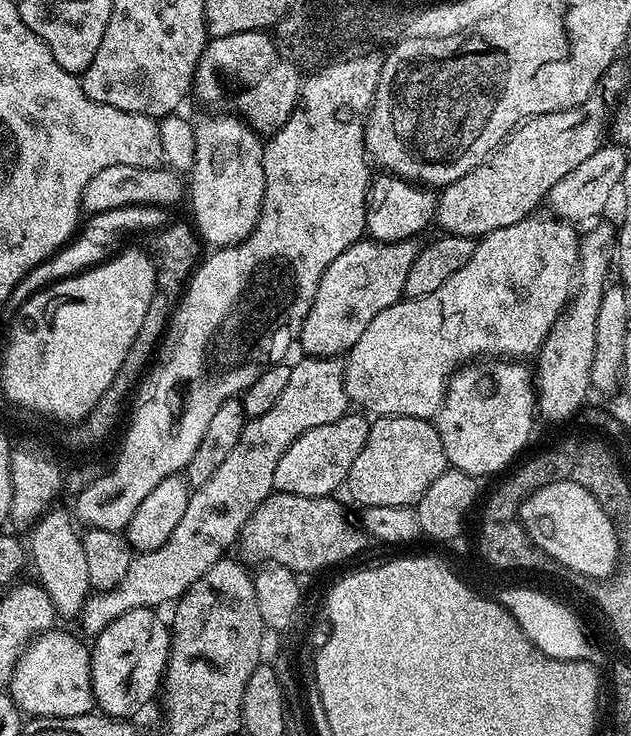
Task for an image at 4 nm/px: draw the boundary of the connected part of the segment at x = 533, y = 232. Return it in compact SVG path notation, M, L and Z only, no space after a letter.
M533 214L522 222L514 222L514 226L502 226L490 234L479 237L476 240L476 249L470 262L466 262L466 266L462 266L462 270L458 270L458 274L450 274L450 278L446 278L446 282L442 282L442 286L438 286L438 290L432 291L431 294L401 298L394 306L382 310L382 314L378 314L378 318L374 318L374 322L370 322L370 326L366 326L362 338L358 338L358 342L354 342L354 346L346 353L346 359L343 361L344 389L349 401L355 407L356 404L360 407L357 409L363 410L373 417L409 416L410 418L432 420L442 406L444 395L448 389L448 380L452 377L452 373L463 364L475 361L477 358L528 358L524 356L532 358L539 353L544 339L554 326L554 322L567 308L569 300L572 299L574 285L578 280L580 262L580 236L572 229L575 227L551 214L540 215Z

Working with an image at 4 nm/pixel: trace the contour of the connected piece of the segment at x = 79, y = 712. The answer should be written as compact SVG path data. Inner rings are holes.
M49 630L31 640L14 666L10 695L21 713L54 718L89 715L96 708L92 693L92 653L79 635ZM83 642L85 644L83 644Z

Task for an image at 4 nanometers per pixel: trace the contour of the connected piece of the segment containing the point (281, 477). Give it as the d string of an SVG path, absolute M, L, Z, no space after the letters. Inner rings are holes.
M346 414L336 422L326 422L326 426L314 426L314 430L306 430L278 458L278 466L274 466L273 489L286 494L302 494L303 496L332 496L335 488L345 483L350 474L350 466L354 458L358 458L358 450L366 446L369 417L364 414L352 416Z

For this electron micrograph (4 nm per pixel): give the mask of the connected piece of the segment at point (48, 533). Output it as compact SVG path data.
M56 511L45 512L30 529L30 564L31 567L32 564L36 567L35 579L40 587L46 590L46 594L50 594L50 602L54 602L57 617L76 618L84 609L84 603L88 601L93 586L86 567L86 550L82 550L81 533L76 533L73 513Z

